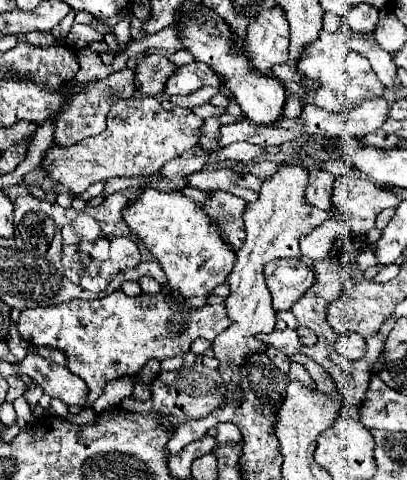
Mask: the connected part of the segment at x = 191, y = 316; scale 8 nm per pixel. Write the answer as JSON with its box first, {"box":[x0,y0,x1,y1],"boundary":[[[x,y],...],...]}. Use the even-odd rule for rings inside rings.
{"box":[18,290,230,408],"boundary":[[[116,290],[110,296],[98,298],[98,300],[72,300],[66,304],[58,304],[58,306],[50,306],[50,308],[34,308],[34,310],[22,310],[20,318],[18,318],[18,332],[20,336],[32,344],[32,346],[52,346],[64,352],[66,356],[66,366],[74,368],[70,372],[74,372],[78,378],[82,378],[88,386],[88,404],[86,408],[90,408],[94,404],[94,400],[104,392],[104,386],[116,378],[124,378],[124,376],[136,376],[142,366],[146,366],[148,360],[166,360],[166,358],[174,358],[180,356],[184,352],[190,350],[192,342],[196,338],[206,338],[206,340],[214,340],[220,332],[224,332],[230,324],[230,318],[226,316],[226,306],[224,304],[206,304],[202,308],[190,308],[188,312],[180,312],[178,310],[178,300],[158,292],[154,296],[148,294],[140,294],[136,298],[126,296],[122,290]],[[168,322],[180,322],[186,326],[184,334],[174,334],[168,330]]]}

